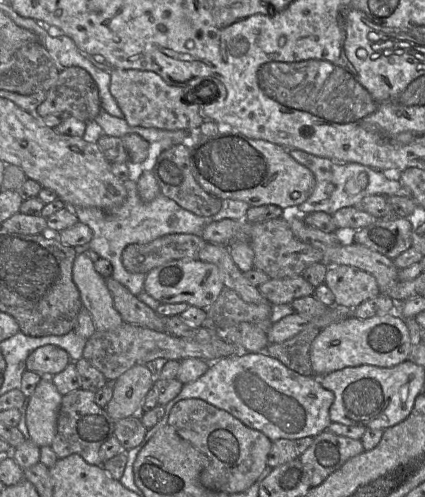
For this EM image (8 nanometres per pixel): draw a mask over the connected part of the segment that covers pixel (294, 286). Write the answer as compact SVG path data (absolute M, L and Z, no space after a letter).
M302 276L269 279L257 288L272 305L291 304L297 298L313 295L315 290Z

